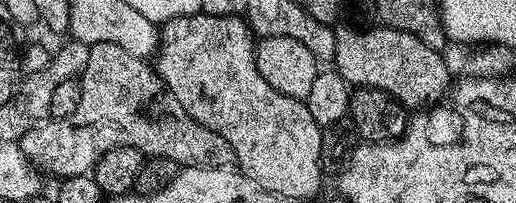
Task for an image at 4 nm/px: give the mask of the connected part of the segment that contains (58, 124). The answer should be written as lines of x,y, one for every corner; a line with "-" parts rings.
94,43
88,50
90,59
86,62
86,71
79,78
82,99
78,99
78,107
69,117
52,117
20,137
18,143
22,151
37,169
45,174
53,173
56,179
91,174
96,168
96,158
115,145
129,145
149,158
165,157
176,167
226,169
236,165
234,147
230,147
218,131
210,131
210,127
202,127
202,123
186,115
186,107
174,99
163,79
145,58
130,55
130,51
125,51
118,43

